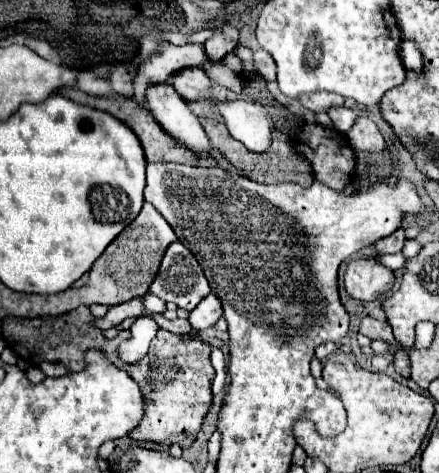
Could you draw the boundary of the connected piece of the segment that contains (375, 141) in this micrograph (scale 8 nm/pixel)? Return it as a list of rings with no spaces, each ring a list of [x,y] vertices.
[[[358,116],[346,136],[348,136],[352,148],[360,150],[360,152],[382,152],[386,148],[382,134],[378,132],[376,124],[370,118]]]

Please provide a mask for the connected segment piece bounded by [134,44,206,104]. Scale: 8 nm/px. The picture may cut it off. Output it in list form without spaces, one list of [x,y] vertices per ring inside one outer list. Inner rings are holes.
[[[184,44],[184,46],[162,46],[160,54],[154,54],[148,62],[144,62],[134,78],[134,98],[146,104],[144,90],[148,84],[166,80],[172,70],[180,70],[186,66],[200,66],[206,60],[202,44]]]

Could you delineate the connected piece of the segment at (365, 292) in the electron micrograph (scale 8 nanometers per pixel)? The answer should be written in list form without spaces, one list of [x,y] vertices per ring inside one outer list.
[[[358,258],[348,264],[344,284],[352,298],[370,302],[394,286],[394,272],[380,264],[376,258]]]

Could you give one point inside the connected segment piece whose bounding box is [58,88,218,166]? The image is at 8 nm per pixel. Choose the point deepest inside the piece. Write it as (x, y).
(159, 147)

